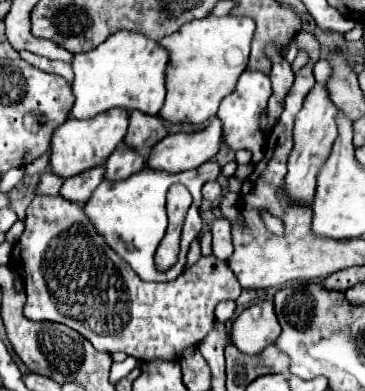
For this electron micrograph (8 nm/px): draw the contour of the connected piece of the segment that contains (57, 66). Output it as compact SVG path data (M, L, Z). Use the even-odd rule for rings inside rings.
M21 51L19 55L21 55L23 61L31 63L33 67L37 67L37 69L41 69L41 71L45 71L45 73L61 75L63 79L67 79L67 83L73 81L73 69L71 69L71 65L65 63L65 61L51 61L51 59L45 59L45 57L41 57L41 55L35 55L35 53L31 53L31 51Z

